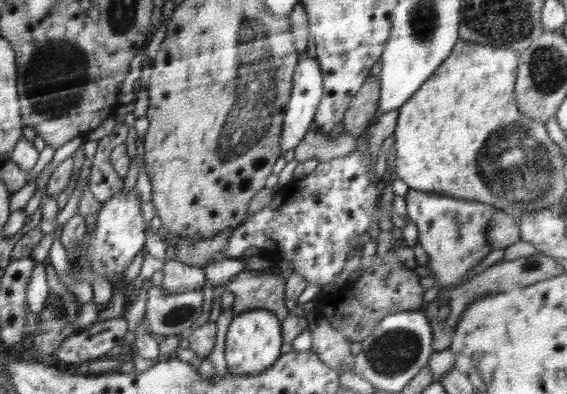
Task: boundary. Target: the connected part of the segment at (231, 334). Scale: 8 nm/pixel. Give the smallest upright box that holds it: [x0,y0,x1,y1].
[224,309,283,375]

